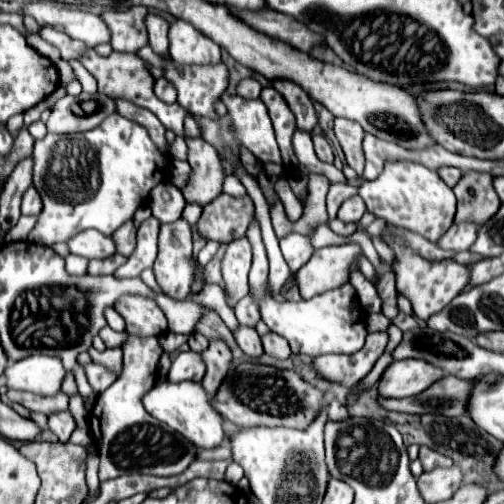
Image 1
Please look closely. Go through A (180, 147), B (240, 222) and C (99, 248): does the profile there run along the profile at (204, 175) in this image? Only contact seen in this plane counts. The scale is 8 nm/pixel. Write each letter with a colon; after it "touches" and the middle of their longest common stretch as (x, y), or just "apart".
A: touches (187, 148)
B: touches (213, 199)
C: apart

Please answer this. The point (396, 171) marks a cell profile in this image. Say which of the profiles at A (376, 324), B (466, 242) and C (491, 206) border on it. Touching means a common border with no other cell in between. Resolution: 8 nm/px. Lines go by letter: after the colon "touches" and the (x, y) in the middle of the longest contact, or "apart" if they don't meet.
A: apart
B: touches (443, 233)
C: touches (455, 205)

